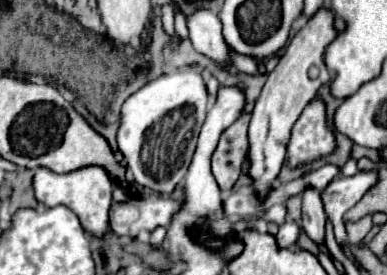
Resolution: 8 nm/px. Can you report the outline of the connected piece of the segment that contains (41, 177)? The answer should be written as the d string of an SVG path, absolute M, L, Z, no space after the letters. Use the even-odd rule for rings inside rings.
M85 166L67 174L55 174L49 168L37 168L33 176L33 188L35 188L35 198L39 204L53 208L53 206L67 206L73 210L85 232L93 234L97 240L105 236L109 230L109 208L111 208L111 192L113 192L113 180L101 166Z

